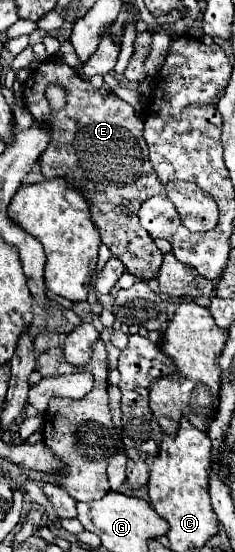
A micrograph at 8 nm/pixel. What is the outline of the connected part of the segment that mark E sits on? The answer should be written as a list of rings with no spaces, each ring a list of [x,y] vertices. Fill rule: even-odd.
[[[49,58],[41,62],[23,84],[23,104],[31,110],[33,120],[49,134],[49,146],[39,158],[43,176],[65,178],[83,192],[103,244],[107,244],[113,256],[125,262],[127,272],[135,274],[139,280],[155,278],[161,266],[161,250],[157,250],[137,216],[147,198],[157,194],[167,196],[175,204],[183,226],[191,232],[207,232],[215,228],[219,216],[217,204],[205,190],[199,190],[199,186],[191,182],[171,182],[169,186],[163,186],[157,180],[155,170],[151,174],[147,144],[143,142],[143,120],[133,106],[117,98],[113,92],[101,96],[97,88],[83,80],[65,62]],[[51,84],[59,84],[67,94],[67,102],[61,110],[53,110],[51,104],[47,104],[45,92]]]

